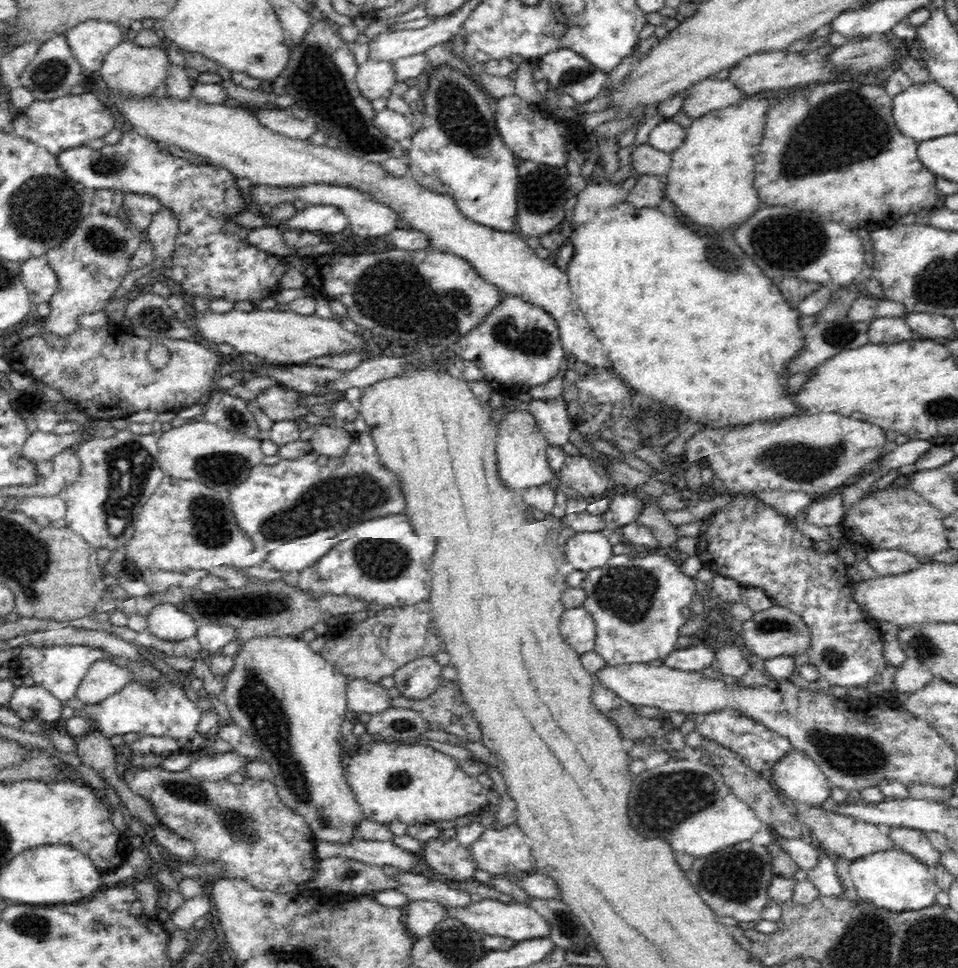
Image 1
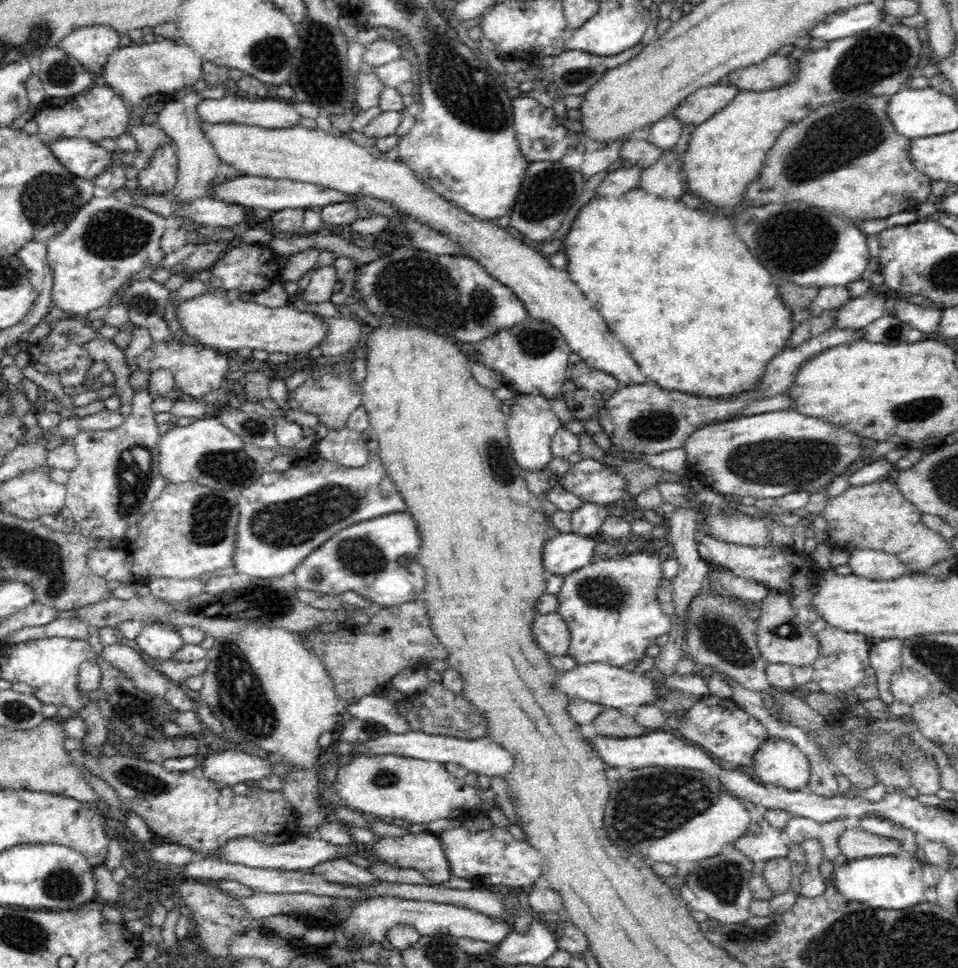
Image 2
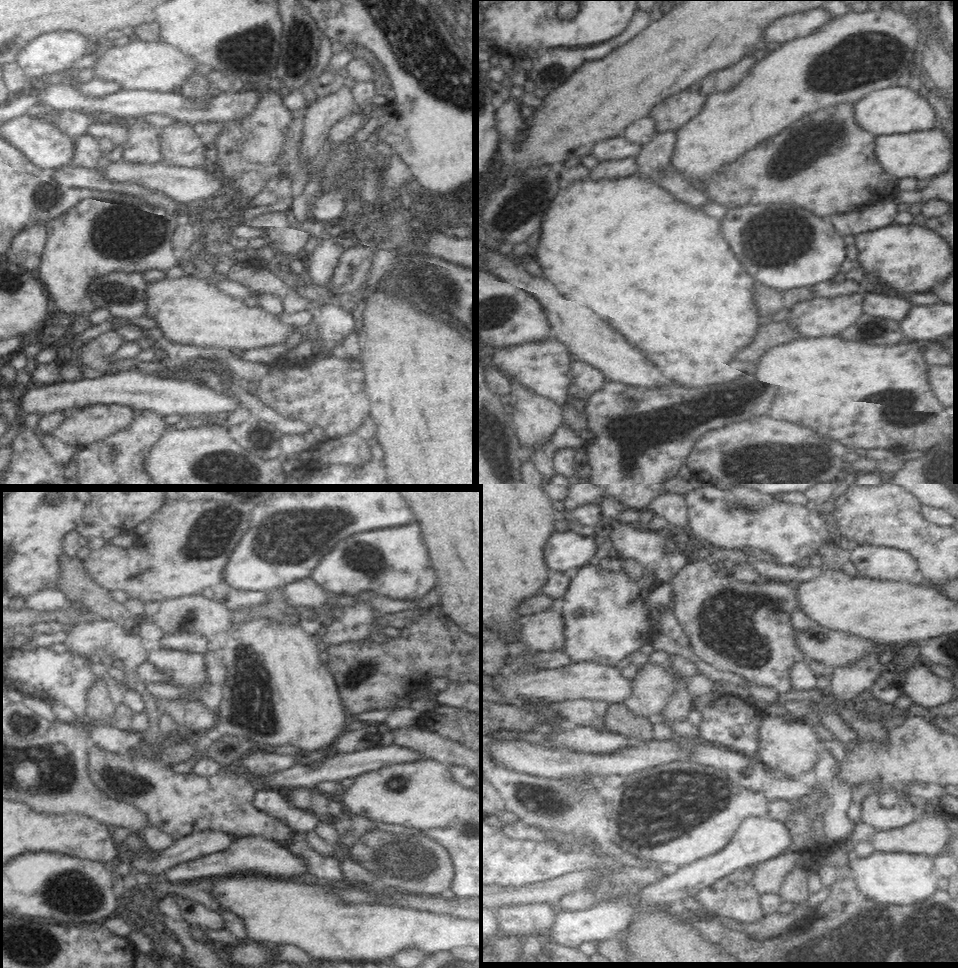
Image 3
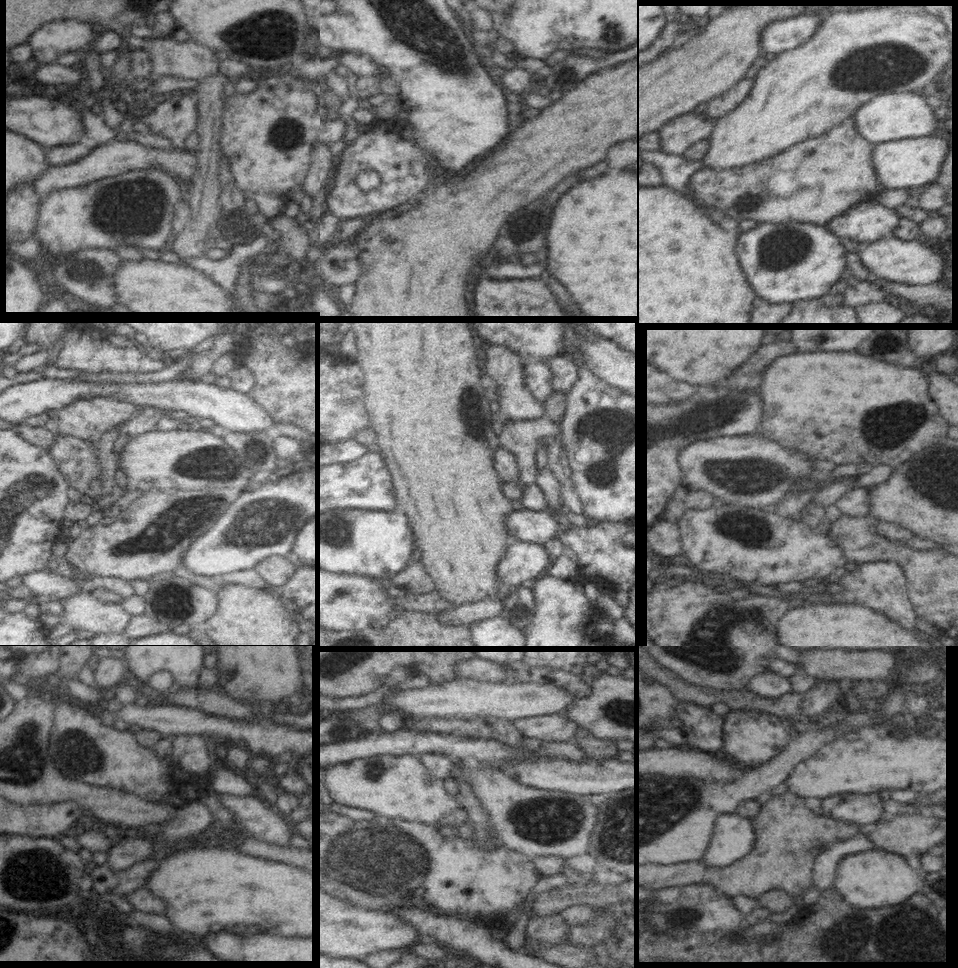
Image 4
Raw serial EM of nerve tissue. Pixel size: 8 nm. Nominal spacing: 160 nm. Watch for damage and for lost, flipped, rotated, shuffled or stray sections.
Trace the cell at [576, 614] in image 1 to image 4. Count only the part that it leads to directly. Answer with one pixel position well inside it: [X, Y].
[498, 636]

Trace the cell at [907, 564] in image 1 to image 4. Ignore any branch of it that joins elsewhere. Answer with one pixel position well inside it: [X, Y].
[881, 585]

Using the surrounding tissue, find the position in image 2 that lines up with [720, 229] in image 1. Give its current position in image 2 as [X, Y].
[730, 226]

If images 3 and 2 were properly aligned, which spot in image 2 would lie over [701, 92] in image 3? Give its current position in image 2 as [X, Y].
[718, 95]

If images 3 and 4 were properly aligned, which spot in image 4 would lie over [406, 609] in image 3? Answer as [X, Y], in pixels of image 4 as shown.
[385, 594]

